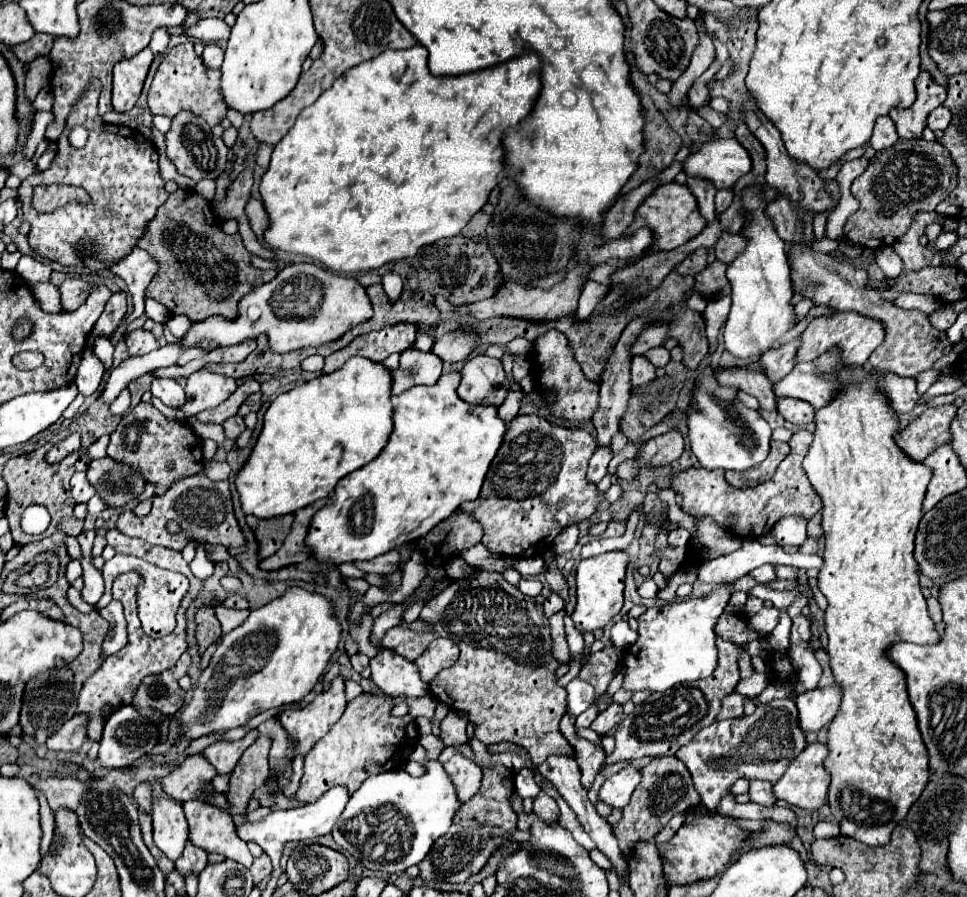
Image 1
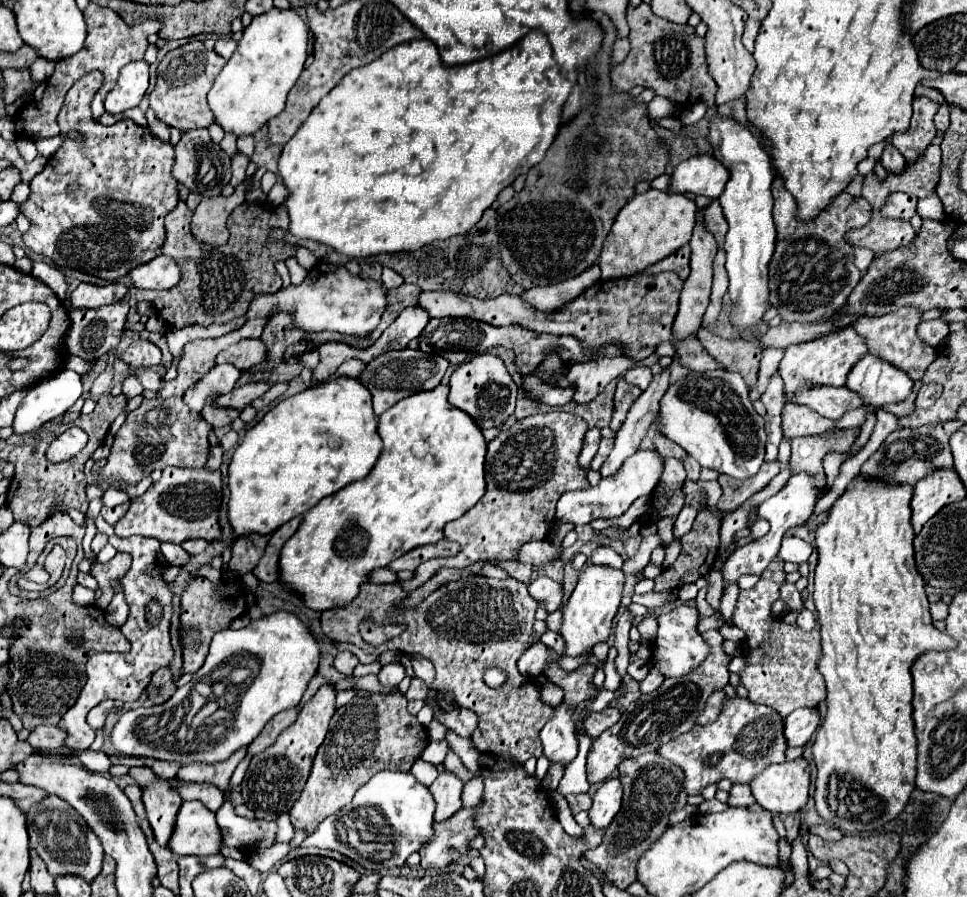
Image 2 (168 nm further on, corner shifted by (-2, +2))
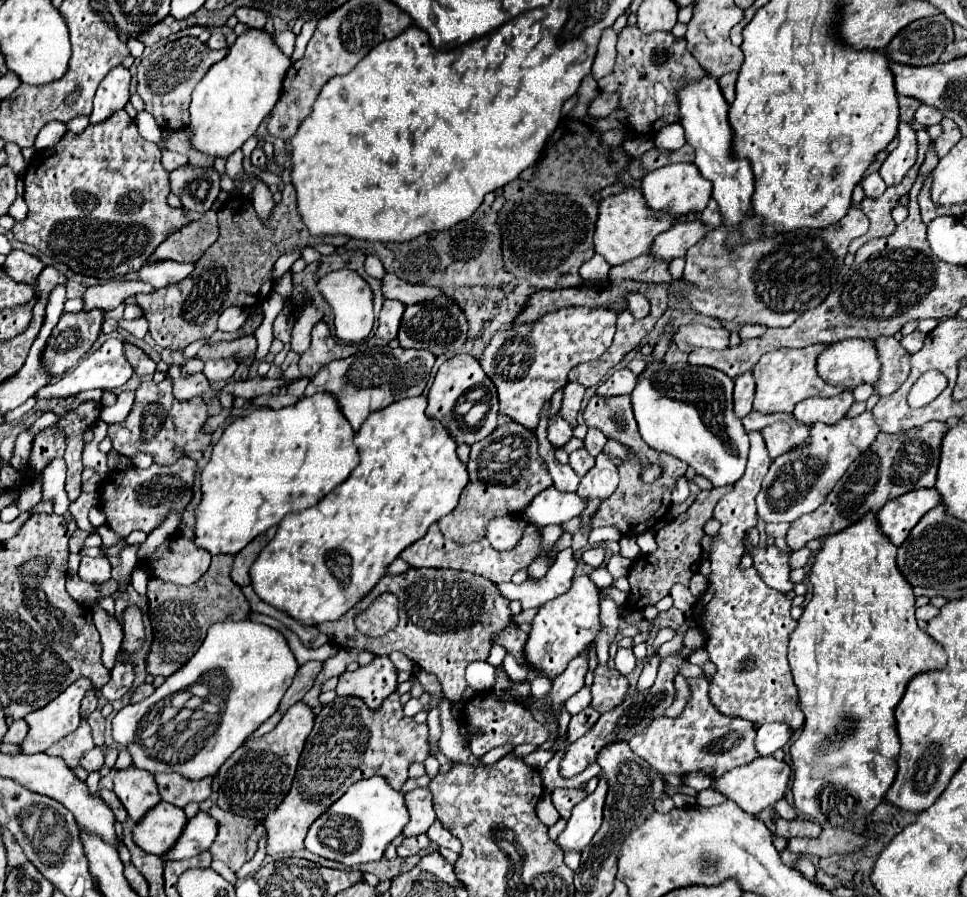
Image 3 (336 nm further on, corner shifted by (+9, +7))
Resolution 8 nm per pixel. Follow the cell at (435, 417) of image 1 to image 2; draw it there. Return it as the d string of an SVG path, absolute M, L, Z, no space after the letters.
M439 385L433 391L409 395L395 403L395 407L389 407L379 417L377 431L383 439L383 451L371 473L309 509L297 533L283 545L279 561L281 581L287 589L301 593L307 607L325 611L335 605L347 605L373 569L385 567L419 545L439 543L445 537L445 523L461 517L485 495L487 441L477 423L465 411L451 407L447 397L449 387Z

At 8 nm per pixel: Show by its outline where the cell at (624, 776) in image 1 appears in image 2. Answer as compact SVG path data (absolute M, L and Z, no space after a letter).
M607 779L599 791L593 795L593 807L589 809L591 823L595 827L607 827L613 817L619 813L619 807L623 803L623 787L619 779Z

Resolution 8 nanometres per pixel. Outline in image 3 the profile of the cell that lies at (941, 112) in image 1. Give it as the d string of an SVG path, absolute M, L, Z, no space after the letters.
M922 104L922 106L918 106L918 110L916 110L916 114L914 114L914 120L916 122L920 122L922 126L934 126L934 124L940 124L942 122L942 112L938 110L938 108L934 108L934 106L926 106L926 104Z

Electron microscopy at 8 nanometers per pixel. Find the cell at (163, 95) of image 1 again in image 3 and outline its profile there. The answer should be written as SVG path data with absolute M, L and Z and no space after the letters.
M182 36L178 40L166 42L164 46L156 48L148 56L142 58L138 64L138 88L136 92L144 100L144 110L150 112L156 120L156 124L162 130L182 130L190 122L188 104L192 90L196 84L204 78L204 74L210 70L212 64L220 62L228 54L228 48L224 50L212 50L206 44L202 44L198 38Z

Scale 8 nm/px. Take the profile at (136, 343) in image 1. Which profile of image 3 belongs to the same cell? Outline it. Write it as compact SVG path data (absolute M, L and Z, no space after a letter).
M124 344L124 350L126 350L128 362L132 364L132 368L138 376L152 376L156 372L156 362L150 356L146 356L138 346Z

